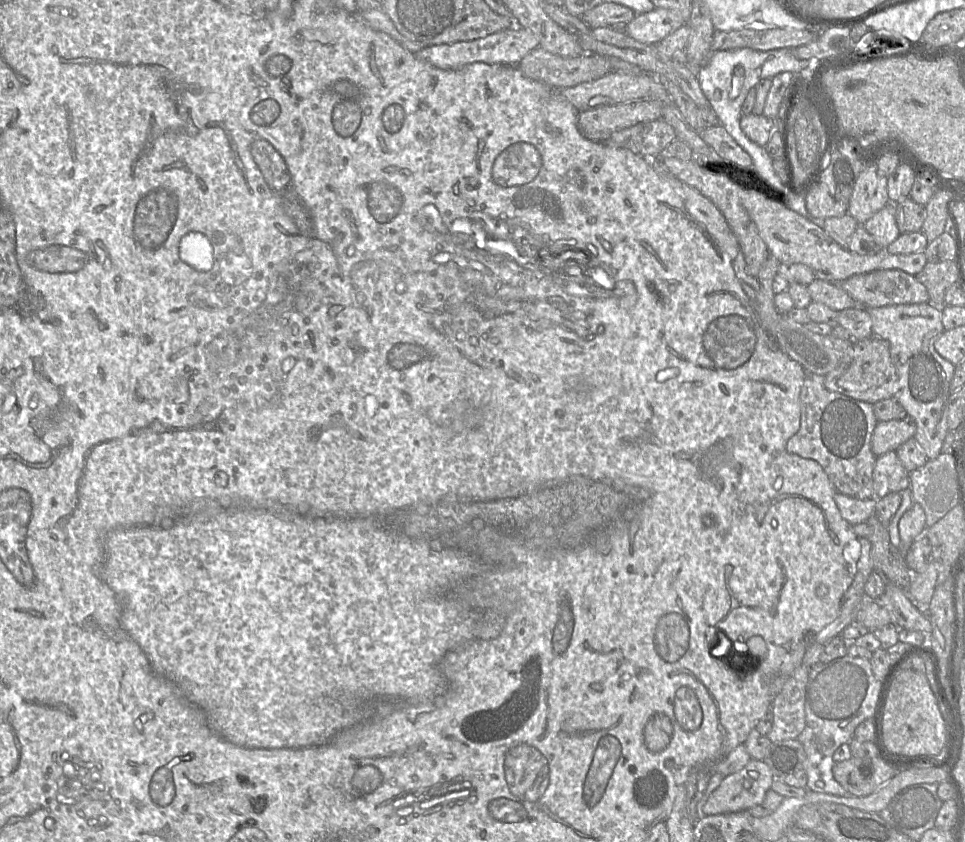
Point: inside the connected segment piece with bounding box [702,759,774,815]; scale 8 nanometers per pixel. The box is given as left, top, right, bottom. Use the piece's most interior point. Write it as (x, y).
(742, 790)

